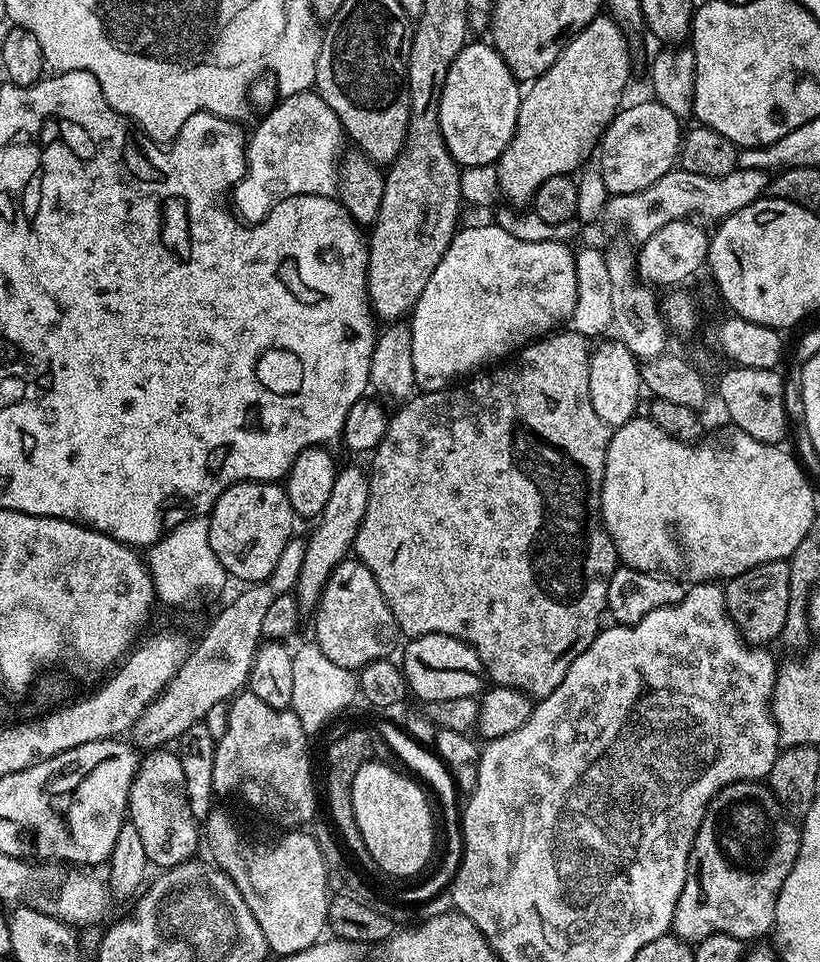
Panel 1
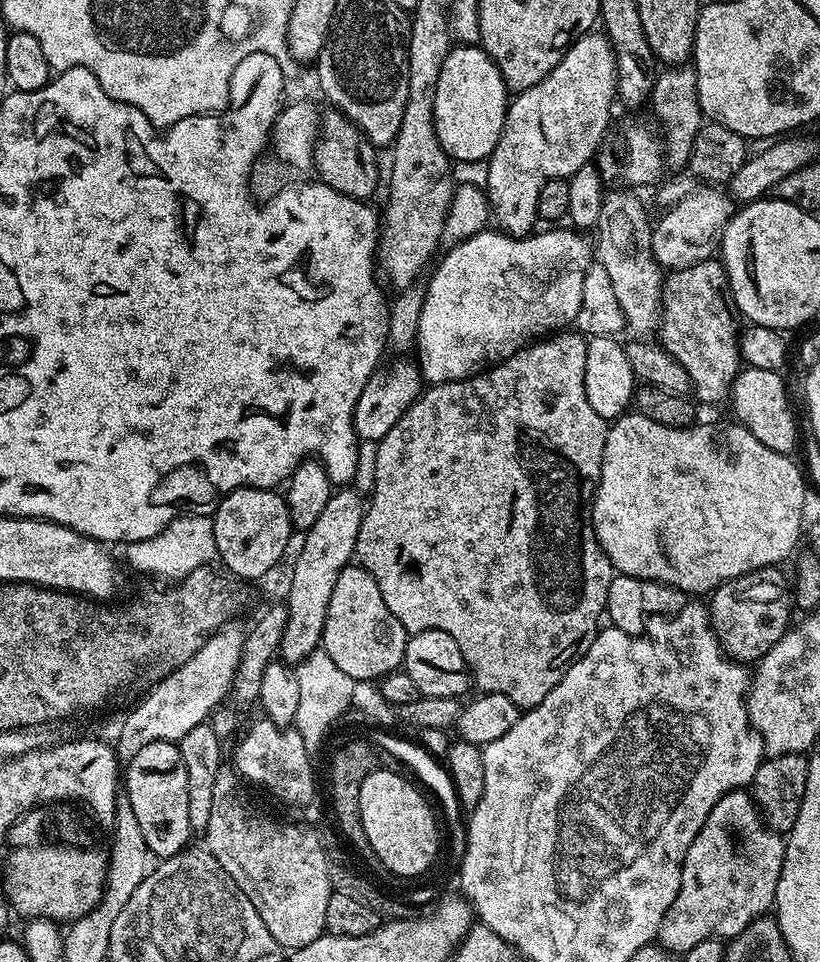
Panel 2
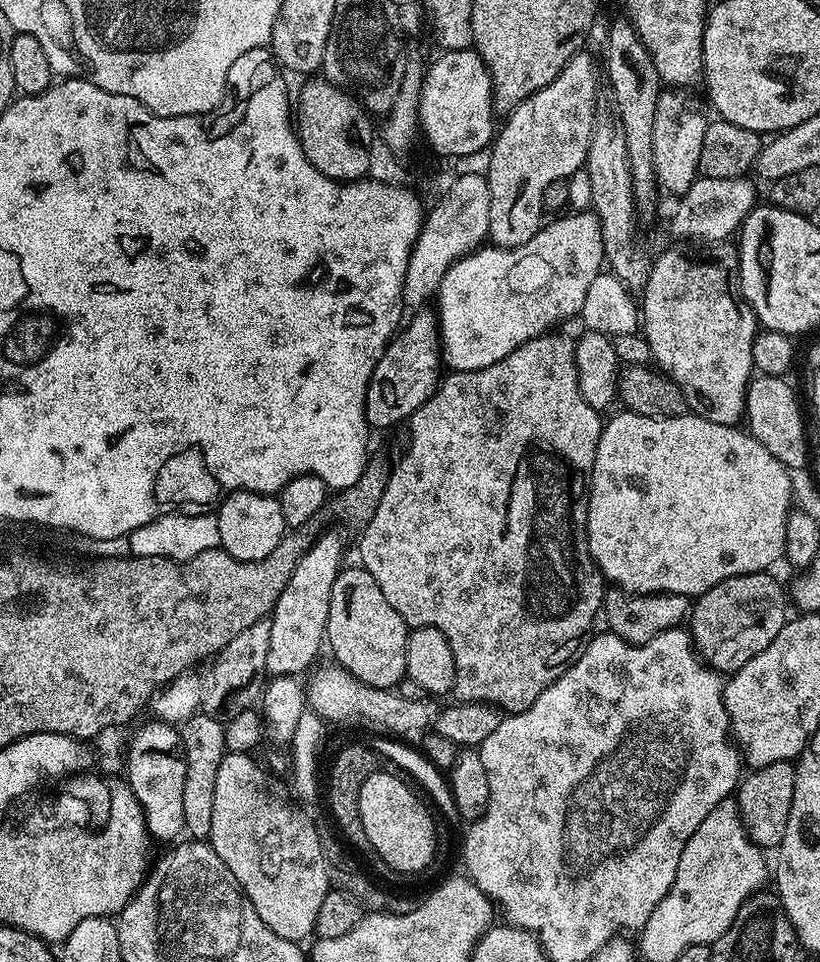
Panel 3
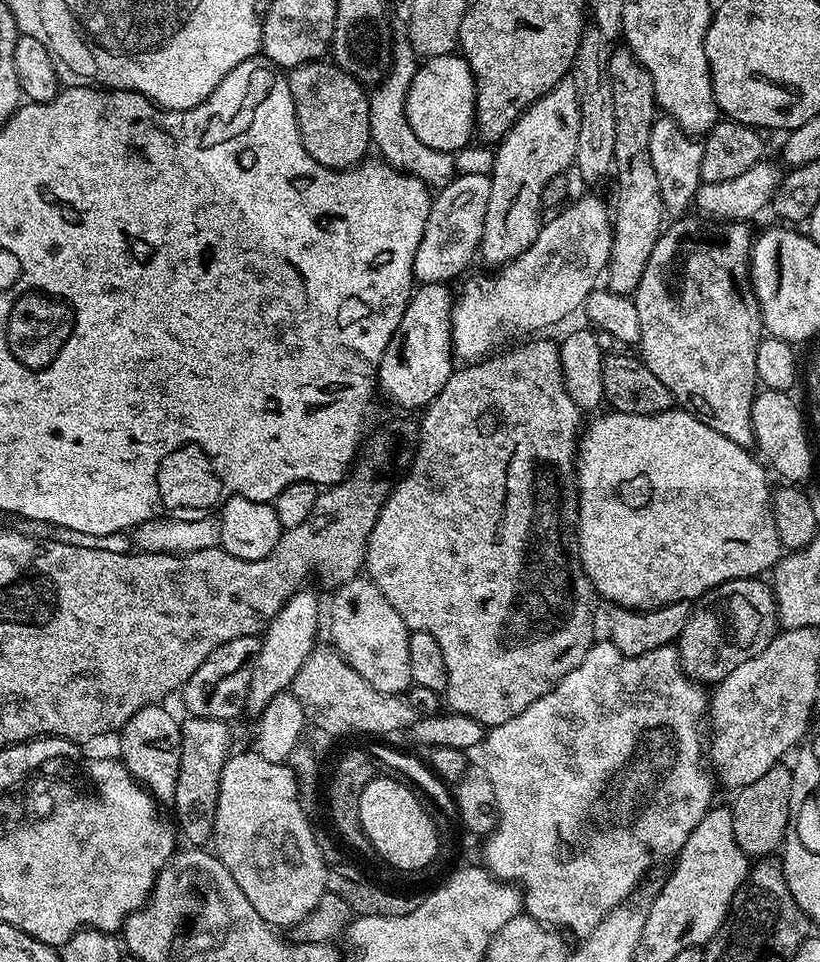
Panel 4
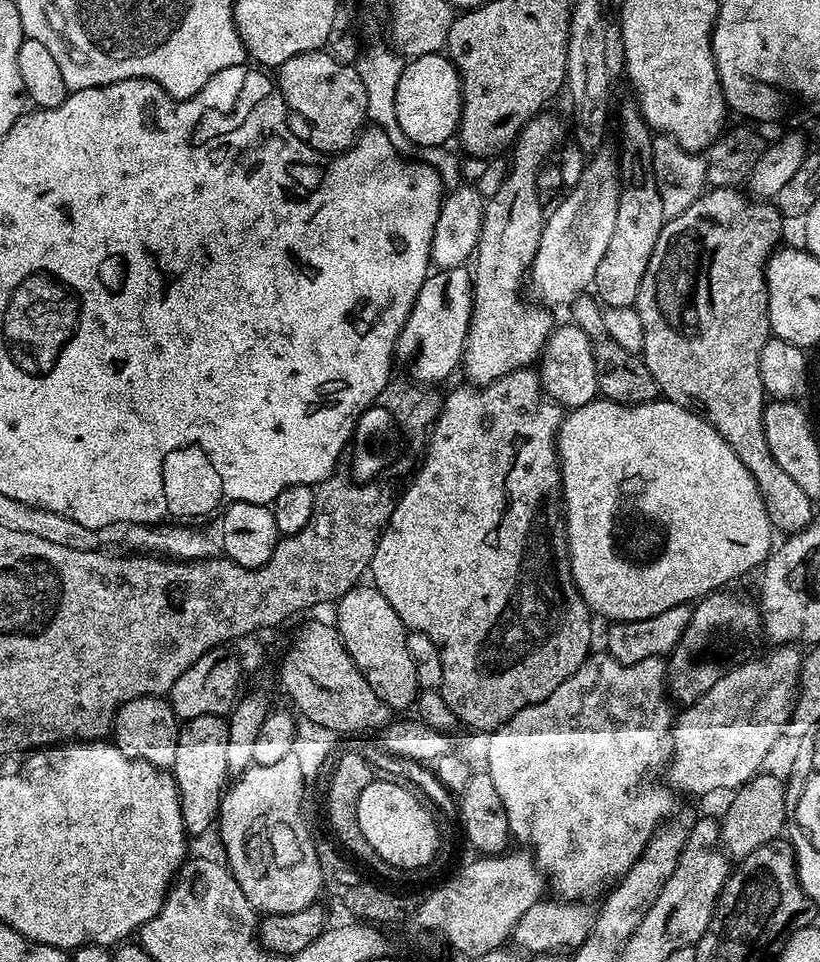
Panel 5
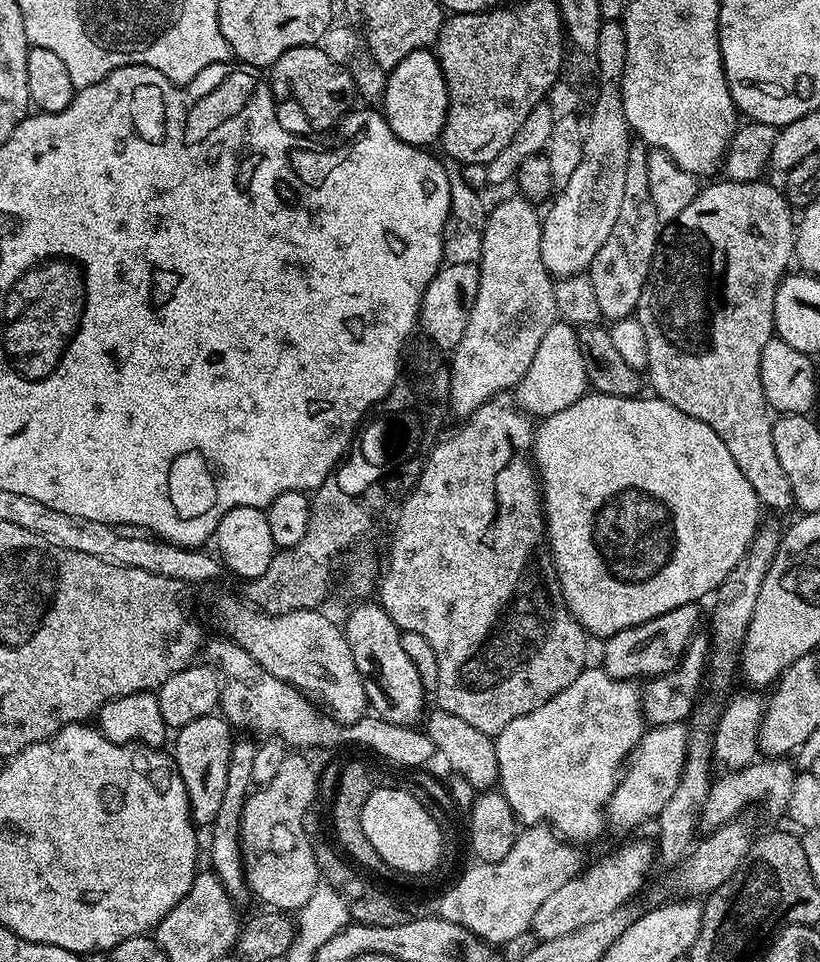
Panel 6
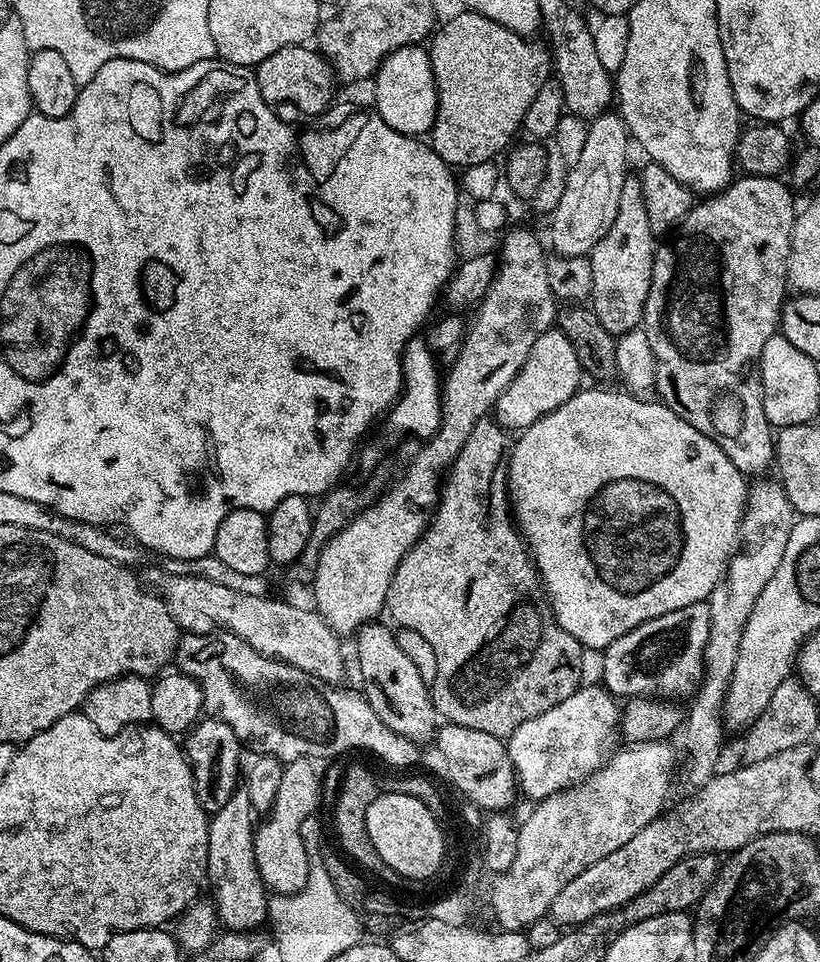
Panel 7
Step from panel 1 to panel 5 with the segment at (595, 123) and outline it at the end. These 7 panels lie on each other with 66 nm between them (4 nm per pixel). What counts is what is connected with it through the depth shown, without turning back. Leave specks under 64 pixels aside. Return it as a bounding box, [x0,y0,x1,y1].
[462,115,564,386]

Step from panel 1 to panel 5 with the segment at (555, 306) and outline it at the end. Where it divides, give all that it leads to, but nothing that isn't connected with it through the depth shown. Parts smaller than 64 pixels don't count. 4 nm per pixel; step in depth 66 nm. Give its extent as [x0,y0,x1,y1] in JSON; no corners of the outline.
[530,151,620,305]

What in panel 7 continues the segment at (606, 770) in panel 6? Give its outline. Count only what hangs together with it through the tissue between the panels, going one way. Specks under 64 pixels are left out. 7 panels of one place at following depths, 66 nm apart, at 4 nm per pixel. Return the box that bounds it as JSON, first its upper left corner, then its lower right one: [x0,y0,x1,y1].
[506,684,622,802]

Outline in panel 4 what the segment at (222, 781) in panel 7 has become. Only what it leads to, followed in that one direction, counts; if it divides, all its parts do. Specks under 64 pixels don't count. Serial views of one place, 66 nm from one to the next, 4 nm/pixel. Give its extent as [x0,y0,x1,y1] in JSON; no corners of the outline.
[170,716,232,846]

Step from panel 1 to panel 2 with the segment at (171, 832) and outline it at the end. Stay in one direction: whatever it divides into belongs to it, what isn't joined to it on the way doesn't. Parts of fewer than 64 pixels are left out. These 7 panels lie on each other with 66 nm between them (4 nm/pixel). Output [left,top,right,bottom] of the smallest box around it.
[126,742,194,858]

